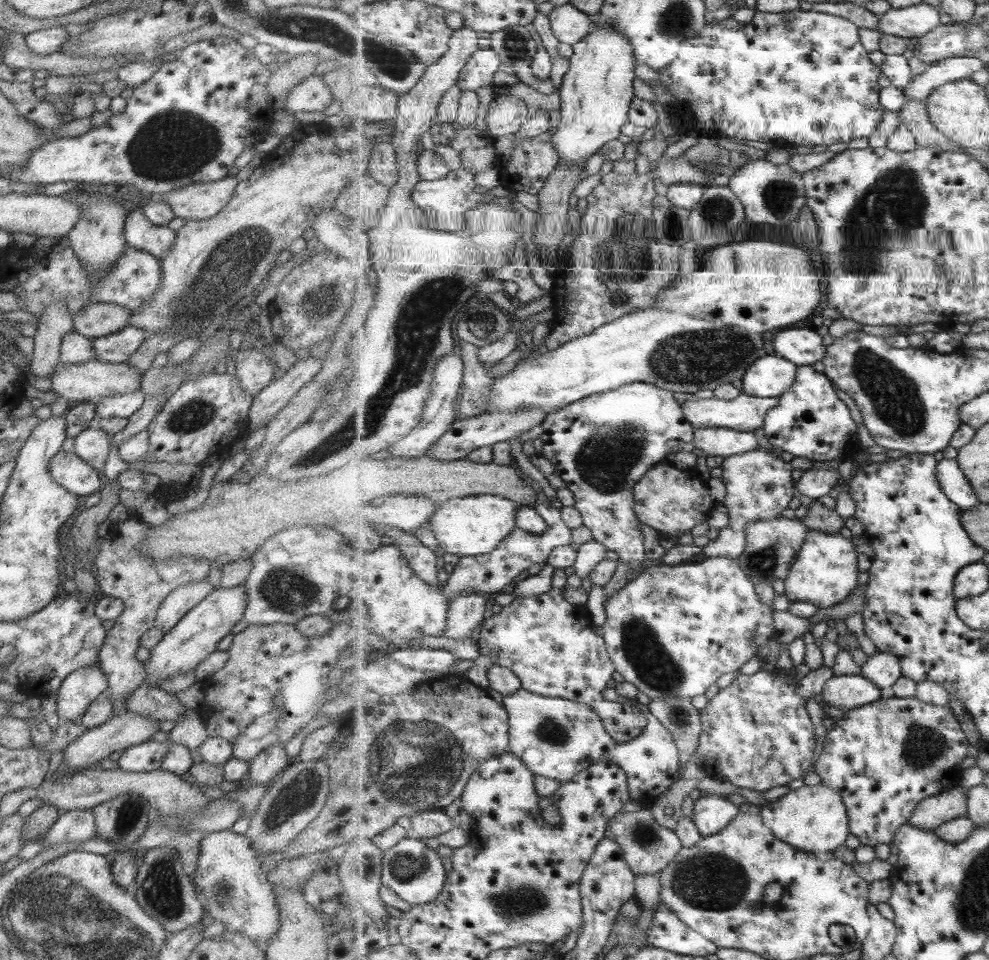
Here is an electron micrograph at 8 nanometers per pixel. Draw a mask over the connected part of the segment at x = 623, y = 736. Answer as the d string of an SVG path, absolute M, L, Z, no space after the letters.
M553 587L541 596L515 597L510 605L503 607L501 614L493 615L482 624L478 646L482 656L491 657L497 666L509 668L522 681L522 689L538 695L578 700L592 706L603 719L607 732L614 740L623 744L641 737L648 718L637 706L605 700L601 692L607 688L607 682L613 680L617 671L614 660L611 660L603 636L595 632L589 616L583 616L581 606L575 606L565 600L563 589Z

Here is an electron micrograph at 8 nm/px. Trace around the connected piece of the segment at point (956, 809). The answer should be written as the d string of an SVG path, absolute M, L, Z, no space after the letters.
M959 785L951 790L933 795L922 800L910 816L910 824L932 832L938 826L968 816L967 789Z

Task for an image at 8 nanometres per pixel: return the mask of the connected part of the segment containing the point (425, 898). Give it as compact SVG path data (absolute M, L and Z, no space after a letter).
M404 838L384 851L384 869L382 872L382 884L391 888L399 898L403 898L410 905L424 905L437 900L445 888L448 872L441 856L435 849L435 840Z

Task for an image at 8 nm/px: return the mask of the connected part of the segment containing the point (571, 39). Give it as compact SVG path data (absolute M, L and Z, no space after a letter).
M570 2L556 6L550 14L555 36L571 47L582 41L590 33L595 17L581 12Z

